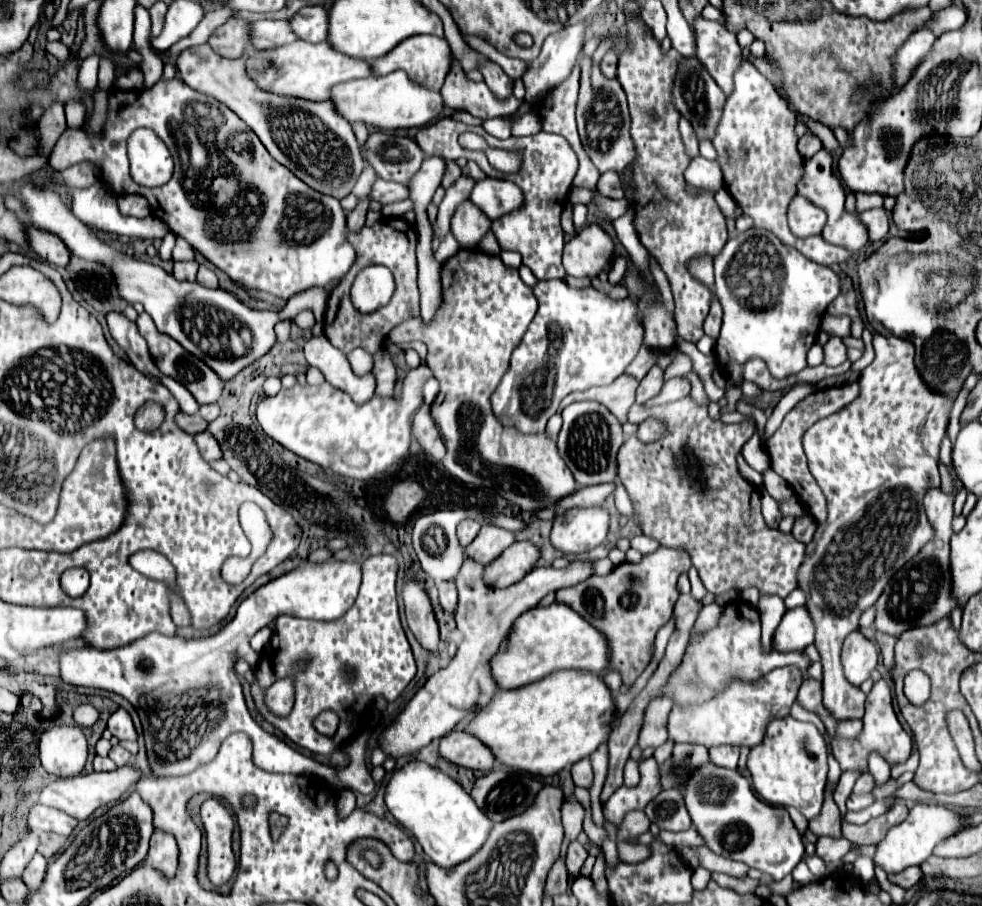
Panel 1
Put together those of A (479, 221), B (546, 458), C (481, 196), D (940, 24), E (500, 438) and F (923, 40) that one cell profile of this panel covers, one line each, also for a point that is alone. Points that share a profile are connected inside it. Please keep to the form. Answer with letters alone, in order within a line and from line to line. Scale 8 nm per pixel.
A
B E
C
D
F

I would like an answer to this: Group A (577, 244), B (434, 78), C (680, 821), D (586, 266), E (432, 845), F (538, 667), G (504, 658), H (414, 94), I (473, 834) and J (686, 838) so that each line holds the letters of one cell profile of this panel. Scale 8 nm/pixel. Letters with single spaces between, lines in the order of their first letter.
A D
B
C
E I
F G
H
J

